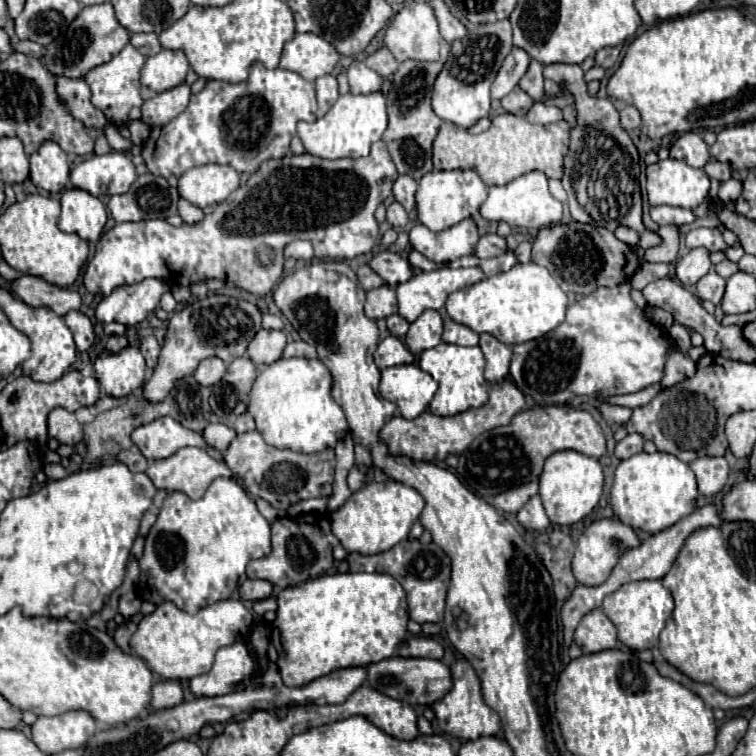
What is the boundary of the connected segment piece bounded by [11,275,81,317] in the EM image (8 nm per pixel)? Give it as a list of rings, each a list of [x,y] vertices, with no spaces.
[[[23,275],[15,281],[11,281],[11,291],[23,303],[27,303],[31,307],[49,307],[59,317],[63,317],[71,309],[81,307],[81,299],[79,299],[77,291],[55,287],[39,277],[33,277],[33,275]]]

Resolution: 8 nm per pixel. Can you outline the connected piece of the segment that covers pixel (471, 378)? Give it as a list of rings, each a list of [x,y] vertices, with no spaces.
[[[439,343],[433,349],[427,349],[419,357],[419,367],[427,371],[437,383],[439,389],[429,403],[429,411],[433,415],[457,415],[461,411],[467,411],[471,407],[483,407],[487,403],[487,387],[489,383],[483,377],[485,369],[485,357],[479,347],[459,347],[449,343]]]

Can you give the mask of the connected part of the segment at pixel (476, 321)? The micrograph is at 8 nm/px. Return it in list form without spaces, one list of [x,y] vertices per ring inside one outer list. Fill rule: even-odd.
[[[517,263],[511,271],[491,275],[463,291],[451,293],[445,307],[453,321],[471,327],[475,333],[489,333],[505,345],[517,345],[537,339],[563,323],[567,295],[545,267],[537,263]]]

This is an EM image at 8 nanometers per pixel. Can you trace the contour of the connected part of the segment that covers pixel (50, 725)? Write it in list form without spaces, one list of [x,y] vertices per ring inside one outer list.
[[[67,711],[55,717],[37,717],[31,725],[31,739],[43,753],[53,755],[83,747],[97,729],[97,723],[87,711]]]

